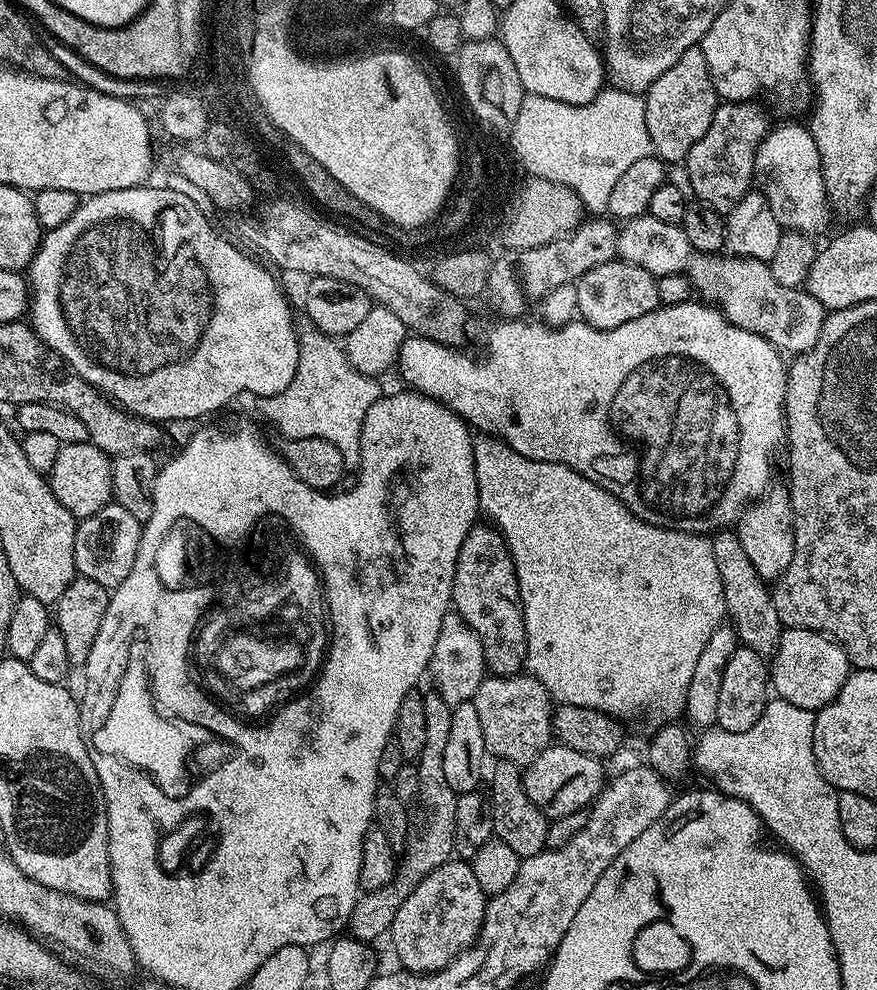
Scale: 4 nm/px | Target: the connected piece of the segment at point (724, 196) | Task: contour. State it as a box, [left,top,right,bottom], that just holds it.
[684,101,770,214]

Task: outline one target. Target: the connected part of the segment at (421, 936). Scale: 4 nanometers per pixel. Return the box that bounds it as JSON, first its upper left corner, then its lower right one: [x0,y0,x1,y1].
[390,858,488,974]

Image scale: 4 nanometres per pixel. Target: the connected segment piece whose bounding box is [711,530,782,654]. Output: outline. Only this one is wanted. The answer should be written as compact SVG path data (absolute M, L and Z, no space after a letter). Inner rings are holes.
M721 530L711 537L711 542L714 562L718 562L718 574L722 578L726 616L736 630L737 641L743 647L753 648L761 654L775 652L782 625L778 610L774 610L769 585L760 577L758 570L754 570L754 562L750 562L746 550L742 550L742 542L735 531Z

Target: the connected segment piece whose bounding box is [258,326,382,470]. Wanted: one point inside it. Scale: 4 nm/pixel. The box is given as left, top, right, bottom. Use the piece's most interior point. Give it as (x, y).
(327, 398)

